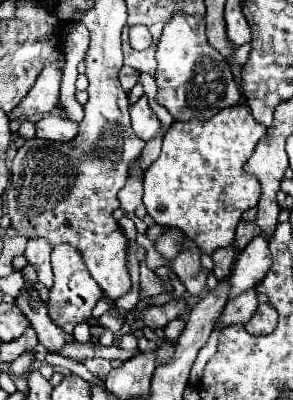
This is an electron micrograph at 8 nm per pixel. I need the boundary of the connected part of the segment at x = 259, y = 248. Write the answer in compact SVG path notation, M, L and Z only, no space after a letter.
M255 236L249 242L249 246L241 252L229 274L229 286L231 286L229 300L255 288L267 274L269 266L271 266L271 254L267 240L263 236Z

